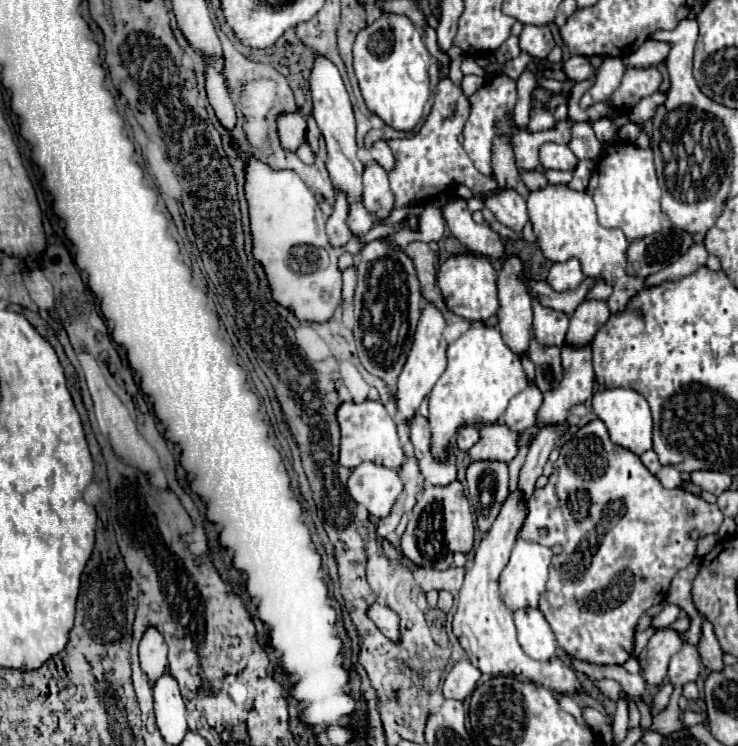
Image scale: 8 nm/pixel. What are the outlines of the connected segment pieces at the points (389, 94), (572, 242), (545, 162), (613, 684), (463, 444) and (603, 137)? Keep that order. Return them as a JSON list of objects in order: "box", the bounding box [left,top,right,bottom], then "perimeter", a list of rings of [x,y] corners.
[{"box":[354,14,432,132],"perimeter":[[[382,14],[356,36],[354,72],[364,102],[372,114],[380,116],[394,130],[412,132],[422,120],[424,106],[432,94],[428,66],[430,54],[422,42],[422,32],[406,16]]]},{"box":[526,184,644,314],"perimeter":[[[548,184],[542,190],[530,192],[526,200],[530,222],[544,256],[552,262],[566,262],[568,258],[578,258],[584,276],[602,276],[604,282],[614,286],[614,292],[608,298],[610,312],[616,314],[624,310],[630,298],[644,288],[644,280],[626,276],[626,236],[618,228],[604,228],[598,222],[592,196],[572,190],[568,184]]]},{"box":[540,144,578,172],"perimeter":[[[544,144],[540,148],[540,164],[544,168],[568,172],[568,170],[576,168],[578,158],[566,144]]]},{"box":[596,680,622,700],"perimeter":[[[600,680],[600,682],[596,682],[596,684],[598,684],[598,688],[600,688],[606,696],[610,696],[612,700],[618,700],[622,686],[620,686],[616,680]]]},{"box":[456,426,480,450],"perimeter":[[[464,426],[464,428],[458,430],[458,440],[456,440],[456,444],[458,444],[460,450],[470,450],[478,440],[480,440],[480,430],[478,430],[478,428],[474,428],[474,426]]]},{"box":[592,118,616,142],"perimeter":[[[600,118],[600,120],[596,120],[596,122],[592,124],[592,128],[594,128],[596,138],[598,138],[600,142],[608,142],[608,140],[612,140],[614,134],[616,134],[616,128],[614,128],[614,124],[612,124],[610,118]]]}]

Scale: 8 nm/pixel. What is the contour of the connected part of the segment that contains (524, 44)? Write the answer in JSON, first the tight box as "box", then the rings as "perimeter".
{"box":[520,26,554,60],"perimeter":[[[524,26],[522,34],[520,34],[520,50],[538,58],[538,60],[546,60],[546,56],[550,54],[550,50],[554,48],[554,38],[548,30],[548,26]]]}

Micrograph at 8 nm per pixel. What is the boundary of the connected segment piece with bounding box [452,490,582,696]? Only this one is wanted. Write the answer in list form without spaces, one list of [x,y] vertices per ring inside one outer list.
[[[520,490],[510,492],[506,502],[502,504],[502,510],[500,510],[498,518],[494,520],[492,528],[482,538],[482,542],[476,550],[472,568],[466,570],[466,580],[460,590],[460,600],[458,600],[458,608],[456,608],[454,620],[452,620],[452,630],[454,630],[460,646],[466,650],[470,662],[474,666],[478,666],[480,672],[486,672],[492,676],[498,676],[498,674],[508,676],[514,672],[516,678],[542,684],[544,688],[552,690],[558,696],[562,696],[562,694],[574,696],[574,694],[582,692],[582,682],[568,662],[564,662],[562,658],[550,658],[546,662],[538,662],[522,652],[522,648],[516,640],[512,612],[504,604],[500,590],[498,590],[500,570],[506,566],[506,562],[510,558],[510,550],[522,530],[526,514],[528,514],[528,500],[524,498],[524,494]]]

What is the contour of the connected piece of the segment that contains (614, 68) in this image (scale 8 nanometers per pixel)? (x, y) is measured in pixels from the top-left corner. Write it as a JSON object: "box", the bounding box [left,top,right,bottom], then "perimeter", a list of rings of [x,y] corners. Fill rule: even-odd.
{"box":[580,58,624,108],"perimeter":[[[604,58],[602,66],[596,74],[594,86],[580,100],[580,108],[590,108],[596,102],[608,102],[612,92],[620,86],[622,76],[624,76],[624,66],[622,66],[620,58]]]}

